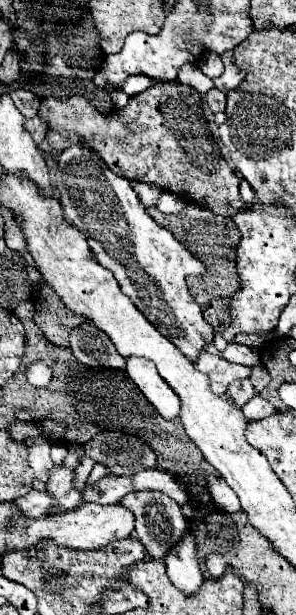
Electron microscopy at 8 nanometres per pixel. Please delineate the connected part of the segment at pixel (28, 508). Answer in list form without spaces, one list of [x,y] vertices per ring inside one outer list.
[[[30,489],[24,497],[16,499],[16,505],[22,509],[24,515],[28,517],[40,517],[40,515],[52,515],[56,501],[48,491],[38,491]]]

